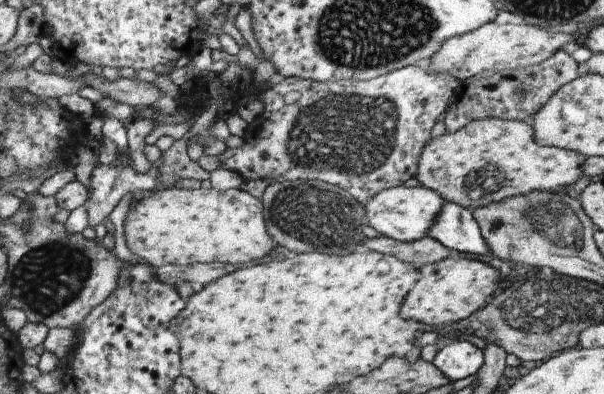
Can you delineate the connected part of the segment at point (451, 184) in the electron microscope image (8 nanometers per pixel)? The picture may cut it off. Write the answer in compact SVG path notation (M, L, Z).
M501 118L469 121L455 133L447 131L427 143L416 177L447 201L473 210L531 191L556 193L559 187L565 189L583 176L584 155L557 146L537 145L533 133L529 121Z

